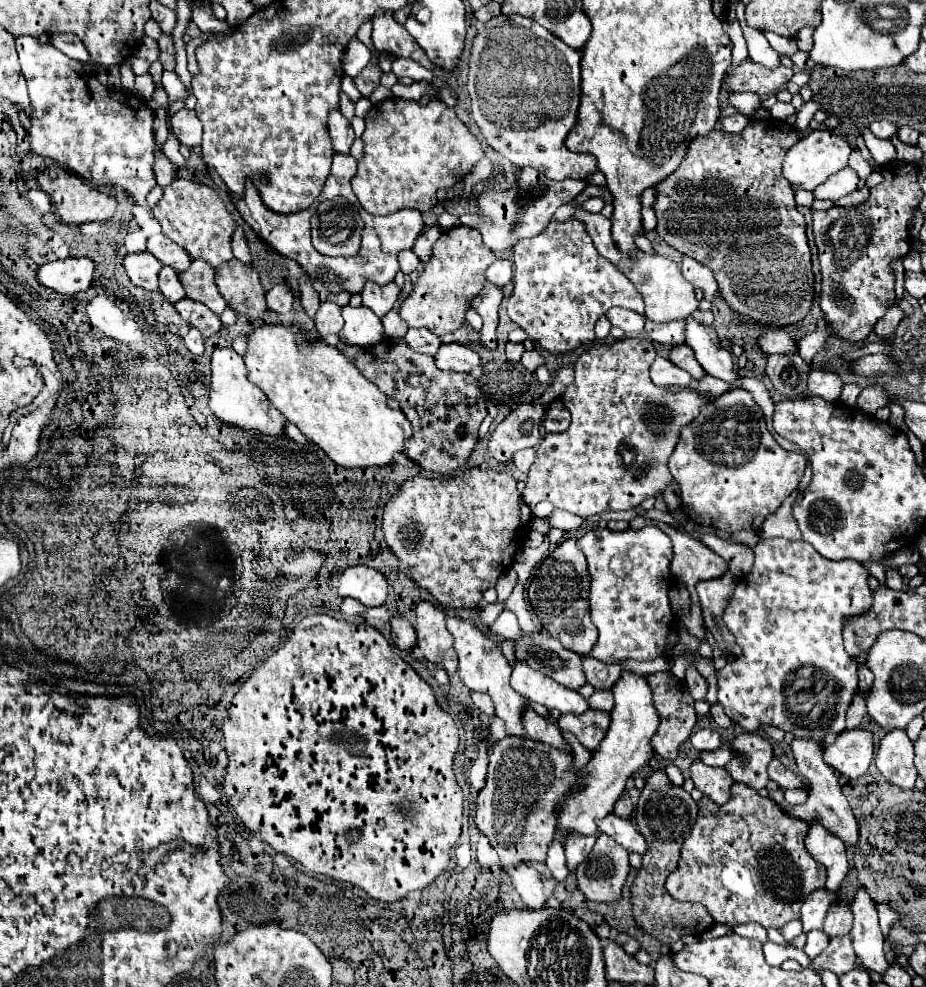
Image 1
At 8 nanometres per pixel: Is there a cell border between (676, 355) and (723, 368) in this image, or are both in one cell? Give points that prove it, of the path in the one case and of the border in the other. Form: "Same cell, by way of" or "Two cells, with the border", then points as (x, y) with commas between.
Two cells, with the border (685, 345), (693, 349), (699, 364), (701, 364), (708, 375)

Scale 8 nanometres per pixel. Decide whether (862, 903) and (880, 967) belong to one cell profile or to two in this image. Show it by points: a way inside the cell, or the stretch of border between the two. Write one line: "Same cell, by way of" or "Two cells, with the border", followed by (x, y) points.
Same cell, by way of (871, 935)

